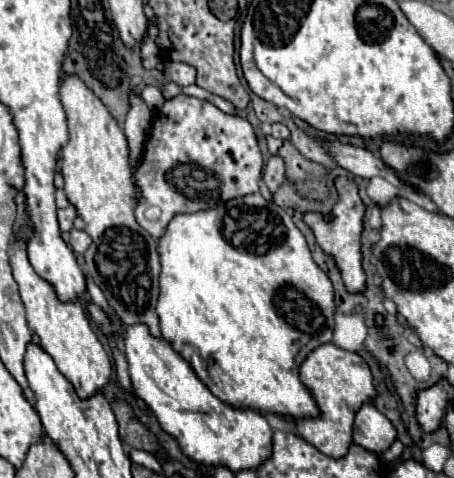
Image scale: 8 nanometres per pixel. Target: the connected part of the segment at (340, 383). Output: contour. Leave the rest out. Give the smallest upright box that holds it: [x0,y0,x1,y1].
[286,343,376,457]

